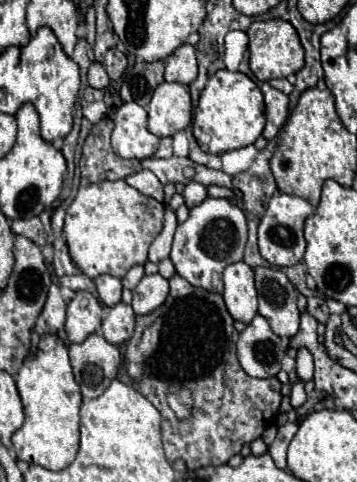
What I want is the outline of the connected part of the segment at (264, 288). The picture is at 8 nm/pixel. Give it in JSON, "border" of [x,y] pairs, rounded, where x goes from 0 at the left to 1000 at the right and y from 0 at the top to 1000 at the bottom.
{"border":[[[714,554],[714,600],[725,612],[725,649],[754,666],[765,691],[815,703],[838,683],[838,604],[776,554]]]}

